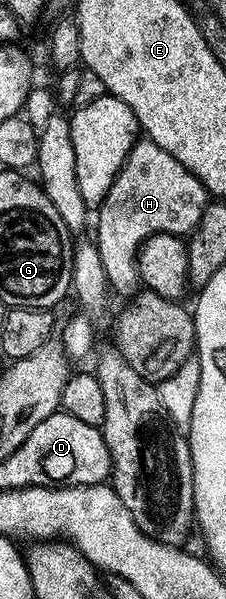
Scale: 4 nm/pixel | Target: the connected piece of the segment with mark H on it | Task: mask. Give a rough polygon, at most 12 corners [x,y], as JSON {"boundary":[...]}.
{"boundary":[[180,171],[120,173],[98,206],[107,284],[131,294],[142,243],[191,234]]}

